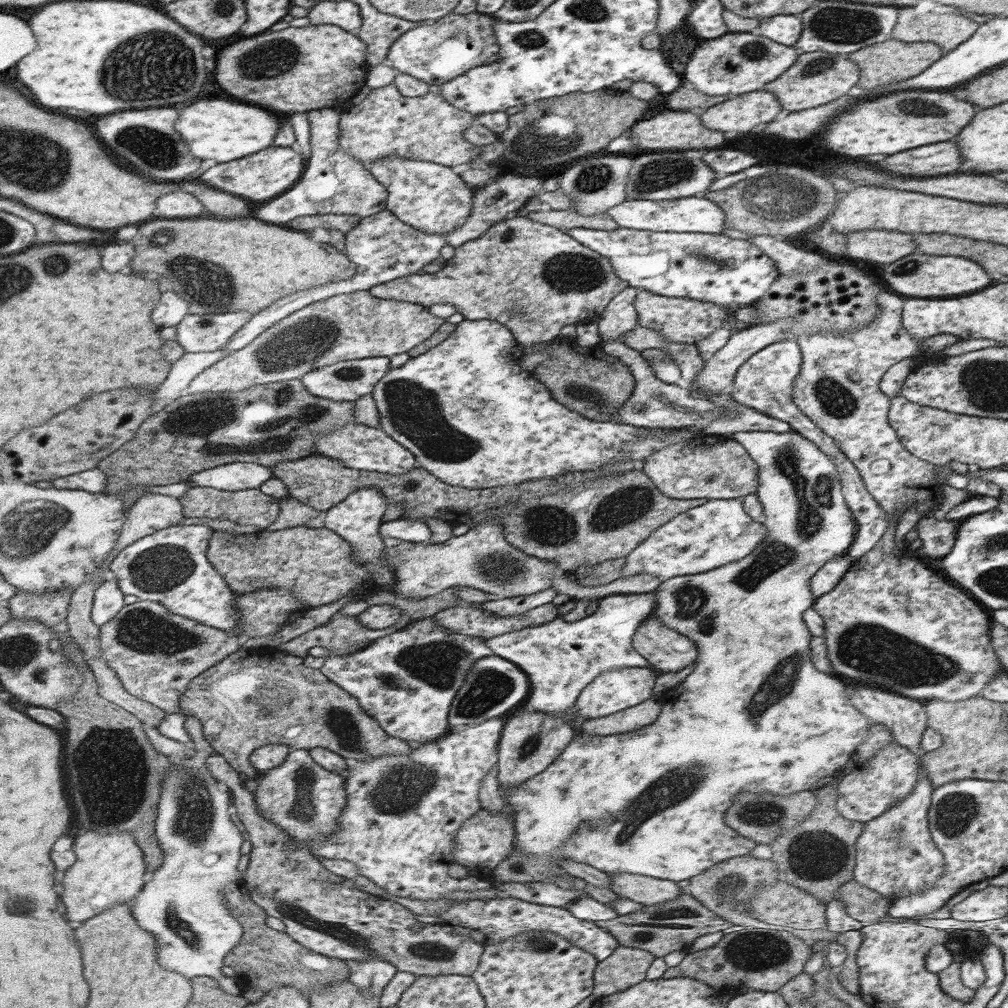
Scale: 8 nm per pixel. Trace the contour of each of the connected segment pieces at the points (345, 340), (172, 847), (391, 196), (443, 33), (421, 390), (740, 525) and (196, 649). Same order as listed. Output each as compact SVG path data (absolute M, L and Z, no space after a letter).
M369 290L338 294L310 304L266 330L246 348L217 362L193 383L191 391L233 391L269 382L294 382L310 371L347 360L391 357L408 352L435 336L445 318L433 315L427 306L376 298Z
M147 726L146 732L156 750L178 766L168 770L158 806L158 838L166 853L165 864L149 878L146 891L134 901L134 916L144 930L158 936L164 968L192 980L213 977L228 994L242 994L239 979L222 973L226 956L244 936L244 924L234 916L223 892L227 885L243 880L240 862L246 836L230 814L232 792L222 792L220 779L199 774L190 764L198 756L192 745L168 738L158 727Z
M389 157L373 163L368 167L368 170L388 191L389 212L395 214L402 222L408 223L420 231L448 236L450 231L460 227L470 216L474 189L464 182L458 174L454 174L451 167L430 164L425 161Z
M477 11L462 15L450 14L435 20L432 25L418 24L400 35L387 54L387 63L398 73L406 73L418 80L441 85L486 64L486 59L499 54L501 44L494 32L492 15Z
M466 320L457 324L452 336L442 341L440 345L421 354L419 357L410 357L410 359L400 366L400 368L389 369L389 372L381 378L380 384L372 392L372 398L378 406L379 424L388 436L392 436L401 443L402 446L409 448L417 457L417 466L421 466L429 471L430 474L437 476L442 482L450 483L452 486L464 486L470 489L490 488L496 486L516 485L520 482L530 481L532 479L542 479L556 477L569 473L574 475L578 472L585 472L596 469L606 463L614 461L635 461L639 465L650 457L652 453L670 445L682 441L690 441L701 435L699 430L692 432L680 432L676 429L674 434L668 434L663 429L648 429L630 424L615 422L596 422L594 419L585 418L584 415L577 414L577 411L568 410L566 406L553 398L552 392L545 383L540 382L538 378L526 376L526 372L520 370L518 362L522 358L522 350L512 338L512 331L509 327L493 320Z
M742 499L705 500L702 505L678 514L646 537L622 566L622 577L652 574L660 582L676 576L693 575L717 569L754 552L766 537L766 526L744 512Z
M141 599L126 605L114 621L101 630L102 656L118 674L125 691L156 704L169 714L181 713L182 696L194 678L218 666L230 654L242 651L244 644L244 639L233 632L175 614L161 602Z

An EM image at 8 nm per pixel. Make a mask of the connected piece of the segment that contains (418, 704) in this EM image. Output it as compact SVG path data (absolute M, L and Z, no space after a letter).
M432 617L422 618L407 625L403 630L389 634L371 643L366 649L349 656L332 655L326 648L317 647L308 656L326 658L321 668L335 684L345 688L358 697L360 705L373 716L386 733L406 740L414 740L425 744L436 741L442 735L450 734L454 726L450 726L450 707L455 694L463 686L469 670L476 660L495 655L486 640L481 637L465 636L451 632L445 626L439 626Z

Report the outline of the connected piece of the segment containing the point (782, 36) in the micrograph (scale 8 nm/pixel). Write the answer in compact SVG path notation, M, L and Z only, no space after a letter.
M776 15L760 21L758 27L752 29L752 34L765 36L786 46L796 46L796 41L802 34L802 20L799 15Z

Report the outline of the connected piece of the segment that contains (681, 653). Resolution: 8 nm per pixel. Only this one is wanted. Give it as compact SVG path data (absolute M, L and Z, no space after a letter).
M655 612L633 634L633 647L638 654L646 658L651 668L661 673L677 672L696 662L696 644L682 633L667 628Z

